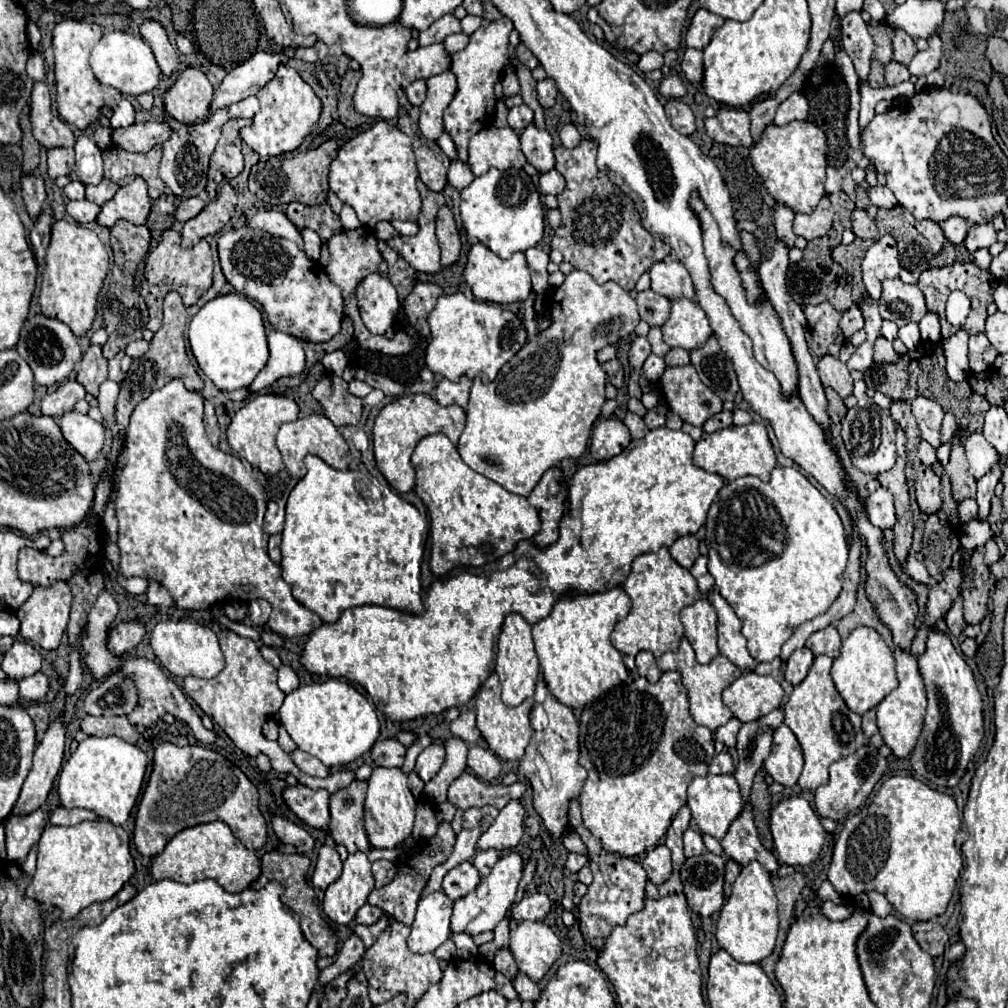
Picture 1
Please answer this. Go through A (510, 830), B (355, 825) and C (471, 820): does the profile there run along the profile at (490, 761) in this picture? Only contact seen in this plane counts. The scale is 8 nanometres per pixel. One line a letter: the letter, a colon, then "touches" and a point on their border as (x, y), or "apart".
A: apart
B: apart
C: apart

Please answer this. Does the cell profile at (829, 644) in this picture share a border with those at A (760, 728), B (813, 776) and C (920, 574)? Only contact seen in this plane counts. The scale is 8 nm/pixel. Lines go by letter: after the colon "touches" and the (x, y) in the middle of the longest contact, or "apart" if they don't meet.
A: apart
B: touches (826, 655)
C: apart

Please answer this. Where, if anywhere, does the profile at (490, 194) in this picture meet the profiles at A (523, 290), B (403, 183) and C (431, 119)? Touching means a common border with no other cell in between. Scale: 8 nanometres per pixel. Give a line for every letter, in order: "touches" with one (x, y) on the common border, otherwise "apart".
A: touches (494, 252)
B: apart
C: apart

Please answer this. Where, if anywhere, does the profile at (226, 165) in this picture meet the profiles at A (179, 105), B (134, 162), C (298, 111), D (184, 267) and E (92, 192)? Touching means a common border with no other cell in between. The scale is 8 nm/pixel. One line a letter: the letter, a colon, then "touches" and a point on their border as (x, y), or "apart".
A: apart
B: apart
C: touches (242, 128)
D: apart
E: apart

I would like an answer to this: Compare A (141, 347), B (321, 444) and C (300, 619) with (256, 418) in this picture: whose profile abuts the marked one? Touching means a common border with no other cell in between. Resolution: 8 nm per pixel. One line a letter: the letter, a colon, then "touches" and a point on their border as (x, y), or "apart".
A: apart
B: touches (275, 443)
C: touches (238, 457)

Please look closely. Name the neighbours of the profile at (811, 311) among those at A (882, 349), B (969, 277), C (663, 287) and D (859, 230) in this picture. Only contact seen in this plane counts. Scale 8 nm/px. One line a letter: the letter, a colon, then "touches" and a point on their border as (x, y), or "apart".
A: apart
B: apart
C: apart
D: apart

